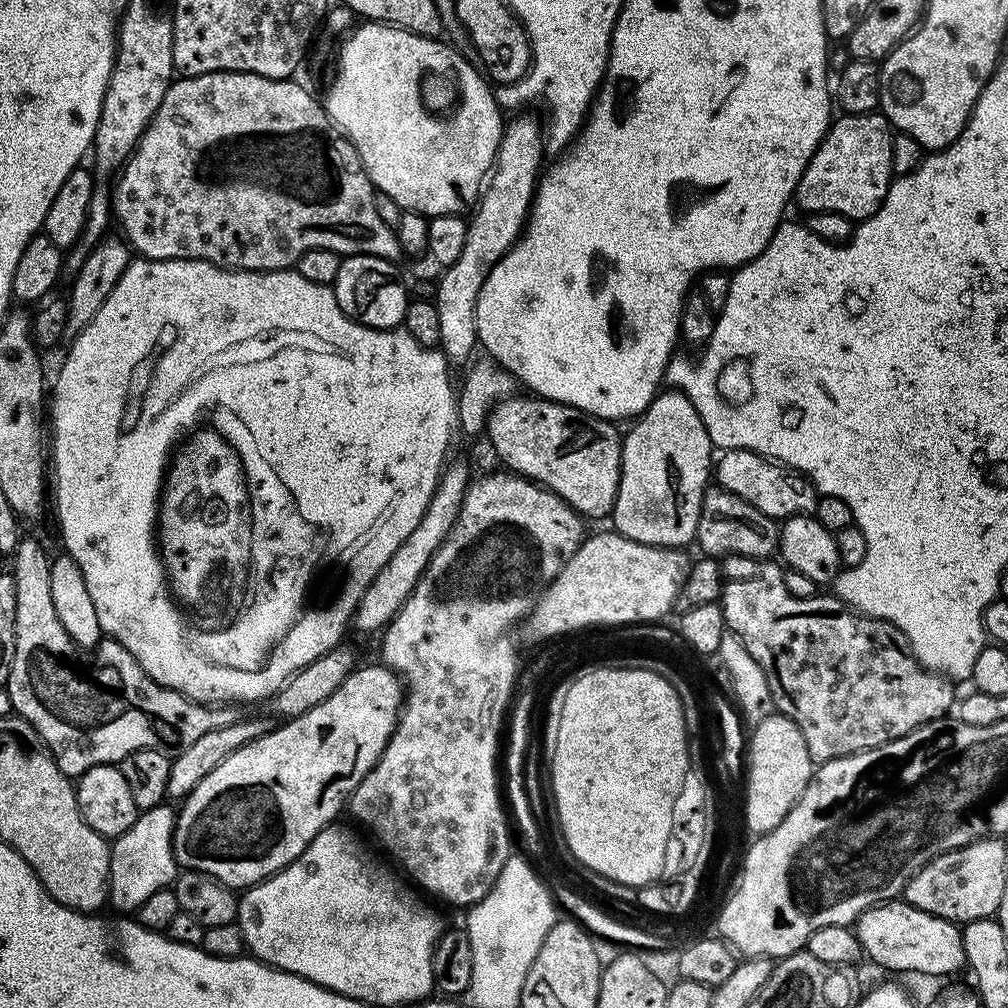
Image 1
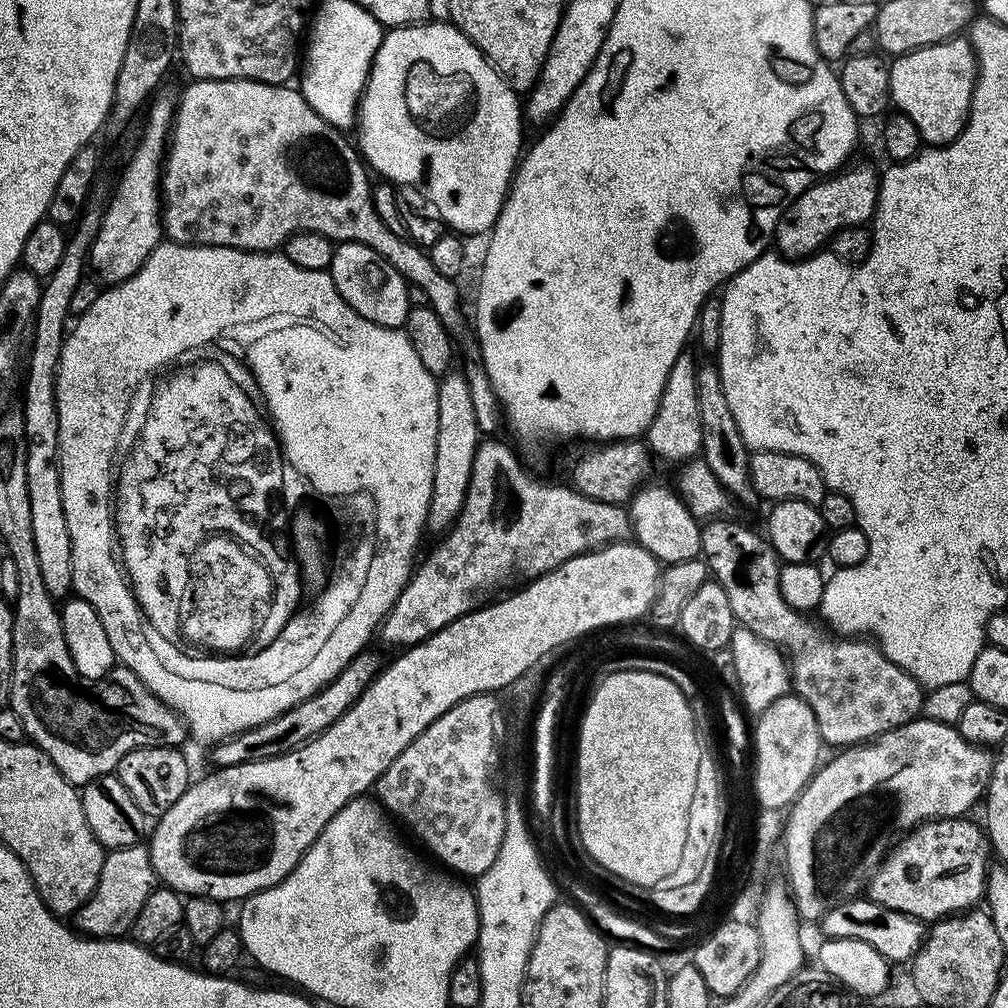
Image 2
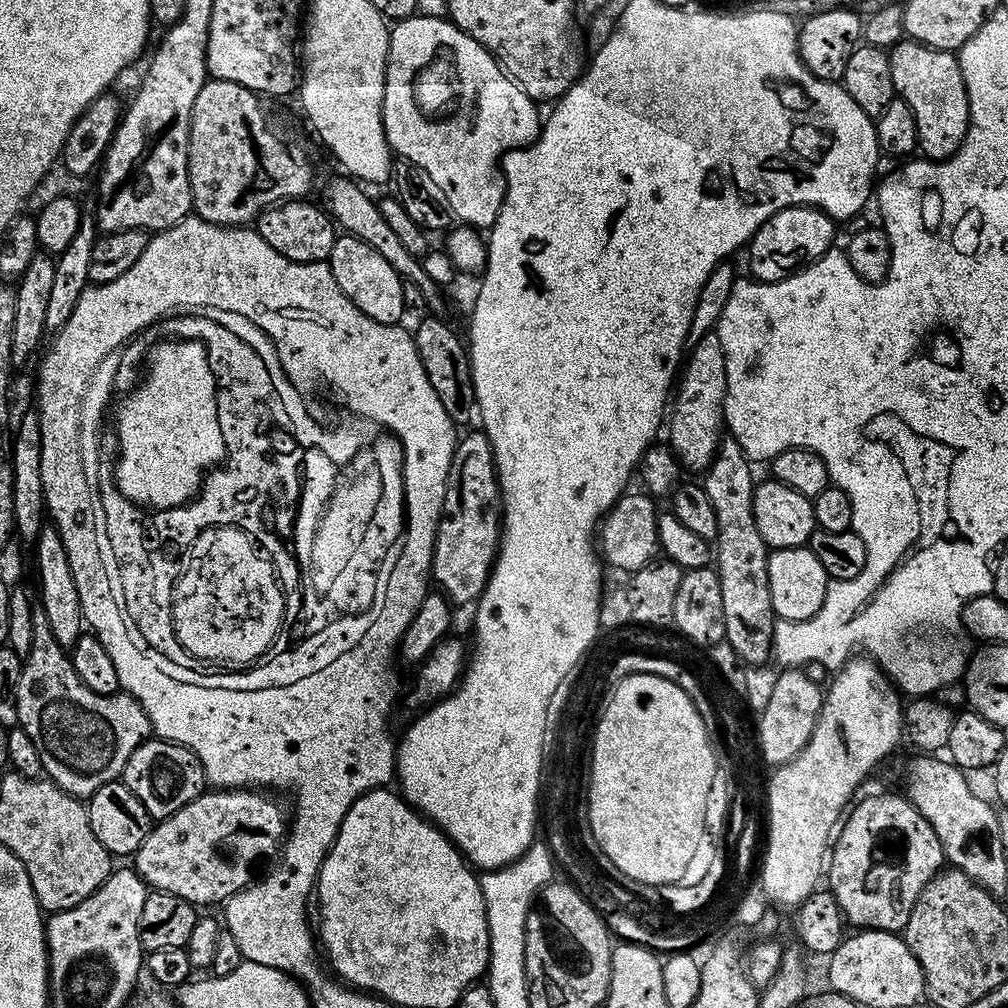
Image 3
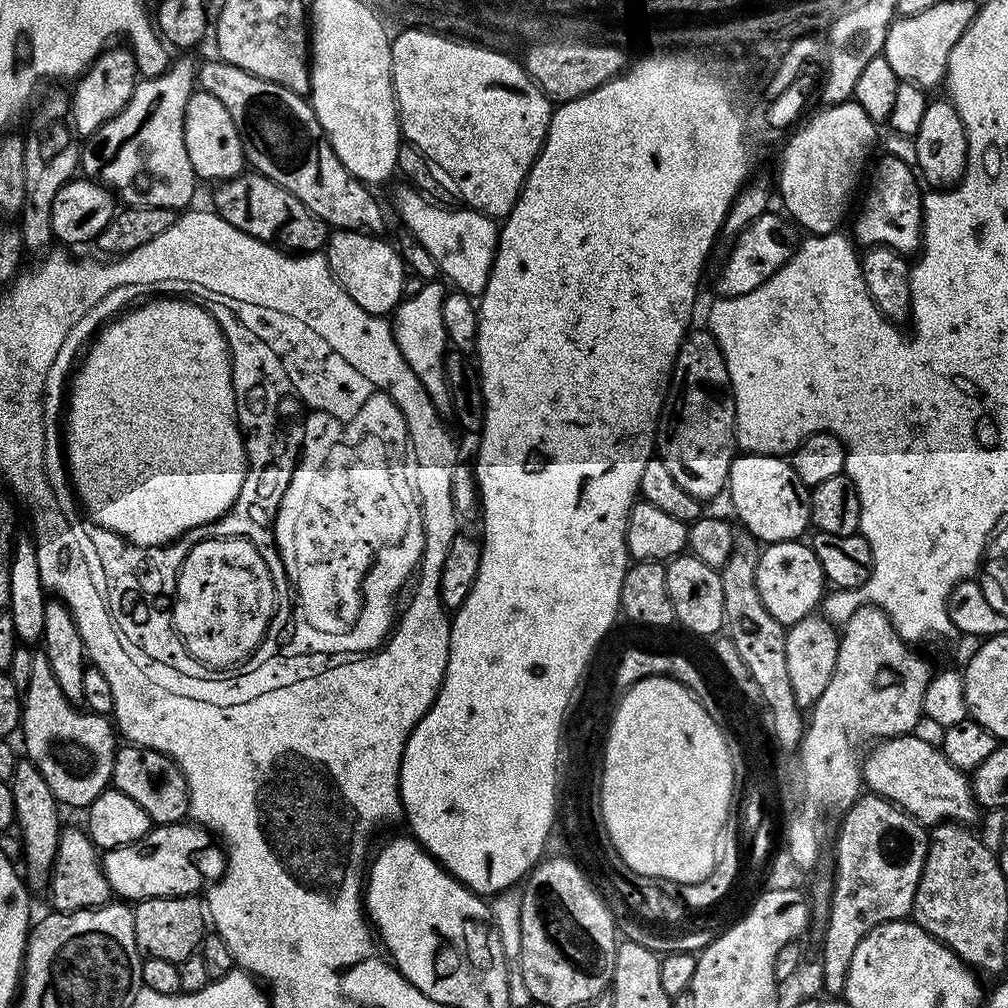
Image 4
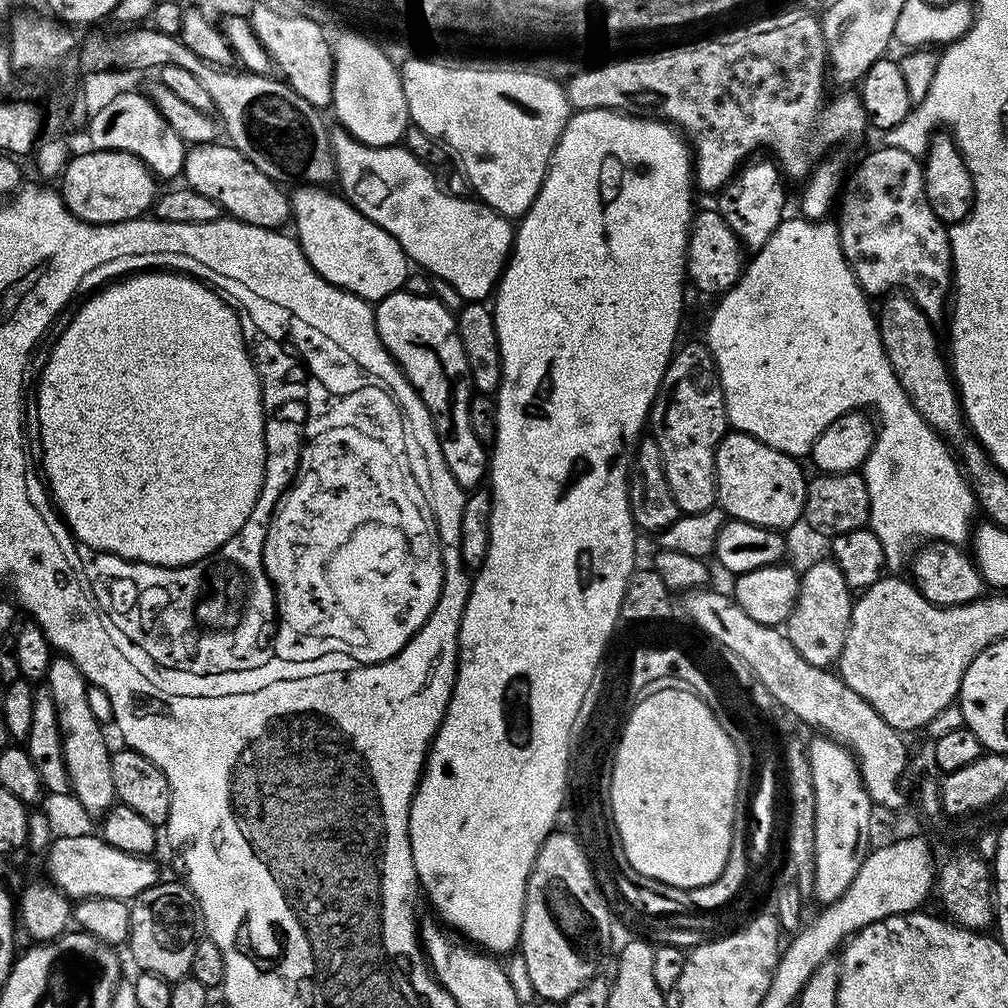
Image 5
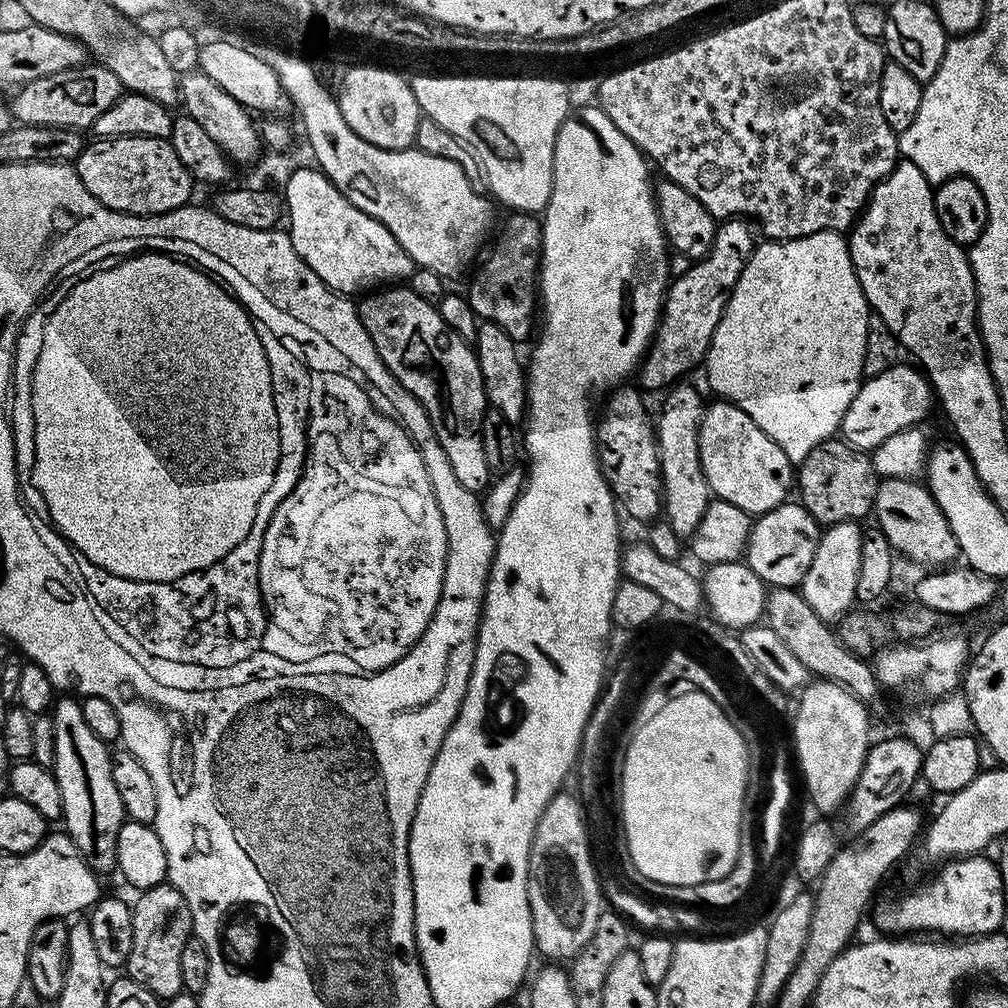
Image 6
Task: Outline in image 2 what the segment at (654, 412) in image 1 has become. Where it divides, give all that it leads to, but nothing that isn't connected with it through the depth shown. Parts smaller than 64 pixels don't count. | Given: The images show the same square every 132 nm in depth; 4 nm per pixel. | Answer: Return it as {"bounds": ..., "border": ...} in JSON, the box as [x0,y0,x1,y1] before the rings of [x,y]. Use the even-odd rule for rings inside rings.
{"bounds":[630,350,702,566],"border":[[[685,350],[678,354],[674,366],[670,366],[670,378],[662,390],[658,410],[650,422],[646,433],[646,443],[653,457],[683,462],[693,459],[701,451],[702,424],[699,422],[698,408],[698,360]],[[650,484],[641,487],[630,501],[635,543],[641,544],[655,560],[659,560],[664,566],[697,559],[701,555],[701,525],[671,487],[668,489],[660,484]]]}

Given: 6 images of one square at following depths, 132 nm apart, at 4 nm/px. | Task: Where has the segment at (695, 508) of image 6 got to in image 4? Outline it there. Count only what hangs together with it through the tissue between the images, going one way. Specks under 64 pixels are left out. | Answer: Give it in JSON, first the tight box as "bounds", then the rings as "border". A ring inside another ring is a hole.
{"bounds":[656,329,738,502],"border":[[[693,329],[684,337],[684,342],[675,358],[668,393],[657,424],[656,452],[658,458],[673,475],[674,482],[698,502],[710,500],[720,492],[722,494],[727,487],[729,468],[738,448],[735,424],[736,402],[724,355],[709,329]]]}

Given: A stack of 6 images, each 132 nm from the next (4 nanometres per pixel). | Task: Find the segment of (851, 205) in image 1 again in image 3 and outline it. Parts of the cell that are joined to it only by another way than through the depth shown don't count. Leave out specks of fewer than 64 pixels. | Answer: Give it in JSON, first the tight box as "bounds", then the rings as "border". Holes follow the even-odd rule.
{"bounds":[746,206,837,284],"border":[[[797,206],[778,210],[778,214],[762,222],[746,245],[751,279],[769,284],[793,276],[795,272],[833,251],[832,239],[836,236],[836,228],[837,221],[830,219],[820,208]]]}

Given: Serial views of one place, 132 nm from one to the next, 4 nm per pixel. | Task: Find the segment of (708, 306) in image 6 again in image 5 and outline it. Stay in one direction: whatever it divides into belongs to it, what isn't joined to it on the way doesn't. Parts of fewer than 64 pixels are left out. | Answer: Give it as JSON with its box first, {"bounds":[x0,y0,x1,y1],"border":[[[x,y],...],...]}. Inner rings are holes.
{"bounds":[716,159,786,254],"border":[[[771,159],[768,160],[749,161],[721,188],[716,198],[718,199],[716,211],[734,230],[741,245],[752,254],[759,252],[766,244],[770,234],[777,229],[786,214],[784,212],[786,192],[782,184],[782,174],[779,167]]]}

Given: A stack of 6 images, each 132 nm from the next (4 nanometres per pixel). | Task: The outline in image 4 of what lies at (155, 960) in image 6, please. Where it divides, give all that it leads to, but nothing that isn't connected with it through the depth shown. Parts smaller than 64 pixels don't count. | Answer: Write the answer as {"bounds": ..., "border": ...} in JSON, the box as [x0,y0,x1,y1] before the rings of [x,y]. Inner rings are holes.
{"bounds":[132,896,206,965],"border":[[[155,896],[139,901],[132,908],[134,914],[134,938],[144,958],[162,958],[165,962],[180,965],[197,955],[206,935],[206,908],[191,896]]]}

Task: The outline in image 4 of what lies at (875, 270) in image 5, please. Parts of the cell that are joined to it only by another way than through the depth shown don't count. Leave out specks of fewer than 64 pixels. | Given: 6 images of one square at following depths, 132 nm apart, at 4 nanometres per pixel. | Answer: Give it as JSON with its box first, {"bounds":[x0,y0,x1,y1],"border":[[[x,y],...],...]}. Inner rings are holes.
{"bounds":[851,156,924,254],"border":[[[884,156],[876,165],[874,164],[871,165],[870,175],[867,177],[868,193],[865,194],[864,201],[856,212],[856,221],[852,224],[851,235],[857,245],[885,244],[901,254],[915,253],[922,243],[924,227],[921,181],[913,165],[909,161],[908,165],[900,156]]]}

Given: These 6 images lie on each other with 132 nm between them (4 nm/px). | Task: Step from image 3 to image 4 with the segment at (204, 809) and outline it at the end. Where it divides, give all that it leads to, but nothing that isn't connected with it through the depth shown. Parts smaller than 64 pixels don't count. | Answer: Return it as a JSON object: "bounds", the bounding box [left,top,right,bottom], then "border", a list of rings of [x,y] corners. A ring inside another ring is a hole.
{"bounds":[102,822,208,902],"border":[[[195,822],[153,827],[139,844],[107,849],[102,856],[104,876],[110,882],[113,893],[128,902],[139,902],[155,896],[191,896],[199,893],[200,888],[200,868],[196,865],[196,855],[207,846],[208,839],[208,829]]]}

